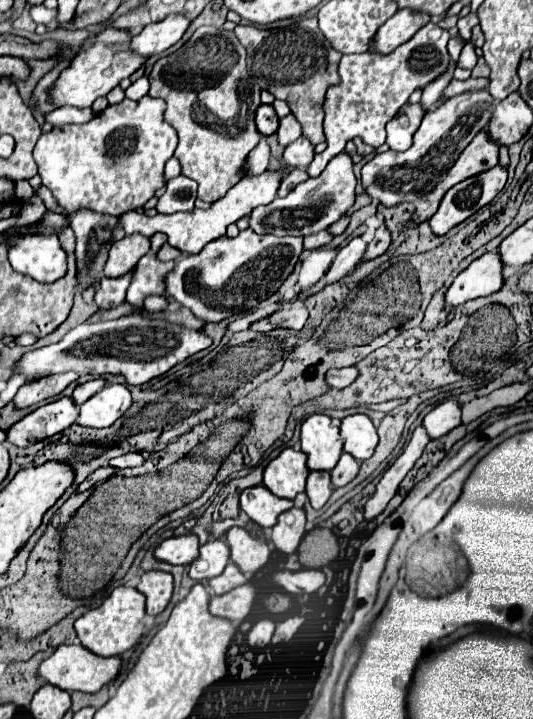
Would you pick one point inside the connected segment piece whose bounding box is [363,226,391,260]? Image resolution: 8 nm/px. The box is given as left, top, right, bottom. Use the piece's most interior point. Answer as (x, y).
(380, 243)

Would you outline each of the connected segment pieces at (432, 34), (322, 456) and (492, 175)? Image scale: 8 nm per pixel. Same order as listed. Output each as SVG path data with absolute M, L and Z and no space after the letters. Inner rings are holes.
M435 22L425 24L411 40L407 40L405 44L401 44L395 52L381 56L381 54L345 54L341 58L339 64L339 78L341 82L335 84L331 90L327 90L327 98L325 98L325 136L327 136L327 148L315 156L315 162L309 166L311 176L319 176L323 172L323 168L329 164L329 160L333 156L337 156L339 152L343 152L345 142L353 140L355 136L361 136L365 144L379 148L385 142L385 124L401 110L401 106L409 100L409 96L413 94L415 88L423 88L427 86L431 80L435 80L439 74L443 74L451 62L451 56L447 52L447 42L449 42L449 32L439 28Z
M311 414L301 426L301 450L307 454L309 470L333 470L343 454L343 440L333 418Z
M495 166L479 176L471 176L471 180L455 184L455 188L449 188L429 222L431 230L437 236L443 236L479 208L487 206L503 190L507 182L507 170L507 166Z

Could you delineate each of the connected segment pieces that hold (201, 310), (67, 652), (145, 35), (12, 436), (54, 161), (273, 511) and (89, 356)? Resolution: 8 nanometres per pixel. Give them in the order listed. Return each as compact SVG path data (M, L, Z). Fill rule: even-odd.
M251 228L235 238L221 236L199 254L181 254L175 270L167 276L167 294L181 306L189 308L205 322L221 322L233 318L247 308L255 308L261 300L279 290L293 272L303 252L303 236L259 236Z
M61 644L47 660L41 662L39 666L39 676L45 678L49 684L55 684L67 692L99 692L105 684L109 684L121 668L121 658L119 656L95 656L93 652L87 652L81 644Z
M167 16L157 24L149 24L143 28L139 36L133 36L129 48L141 56L155 56L167 48L171 48L187 30L189 20L183 16Z
M63 396L59 400L39 406L37 410L21 418L7 430L7 438L15 446L27 446L35 440L43 440L67 430L77 420L77 414L79 406L75 404L75 400L71 396Z
M143 96L141 100L125 98L121 104L107 106L99 116L91 118L87 124L69 124L63 128L53 128L51 132L41 134L33 158L39 166L43 184L51 190L59 206L73 216L79 208L93 208L95 212L119 216L127 210L139 210L149 202L157 190L165 186L163 166L173 156L177 148L177 132L171 124L163 120L165 102L161 98Z
M261 484L241 492L241 510L261 528L271 528L279 514L289 508L293 508L293 500L279 500L279 496L271 496Z
M131 314L97 324L79 324L71 332L67 332L63 340L25 352L13 366L13 374L25 374L27 384L39 380L41 376L61 374L69 370L95 376L123 374L129 384L145 384L151 378L163 376L175 364L209 346L211 338L207 338L199 330L187 330L179 324Z

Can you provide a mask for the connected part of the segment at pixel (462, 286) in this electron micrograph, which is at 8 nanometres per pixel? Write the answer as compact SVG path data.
M487 252L473 260L447 288L445 302L451 306L465 304L479 296L489 296L497 292L503 284L501 278L501 258L497 252Z

